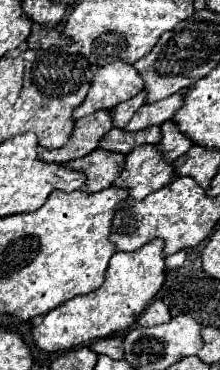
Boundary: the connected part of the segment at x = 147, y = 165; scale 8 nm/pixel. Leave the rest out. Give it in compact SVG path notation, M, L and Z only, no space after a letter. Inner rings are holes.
M156 145L136 147L126 155L122 173L118 175L118 181L112 183L114 187L128 191L126 201L122 201L118 207L132 205L134 201L144 199L146 195L168 185L172 179L174 167L162 159L160 151L156 151Z

